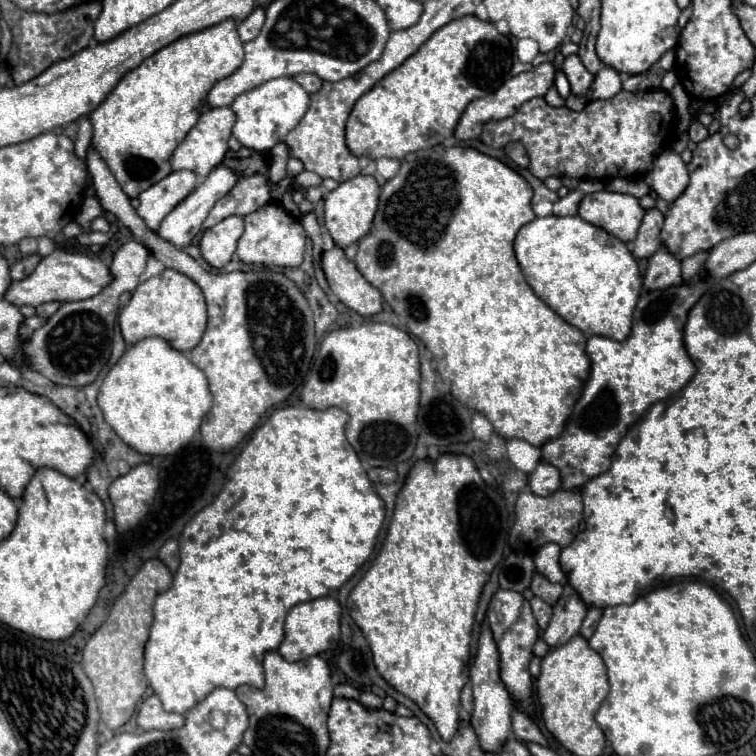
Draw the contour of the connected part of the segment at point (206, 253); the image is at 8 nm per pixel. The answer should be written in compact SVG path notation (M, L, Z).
M229 216L209 228L201 238L201 254L213 268L223 268L235 254L237 242L243 234L243 218Z

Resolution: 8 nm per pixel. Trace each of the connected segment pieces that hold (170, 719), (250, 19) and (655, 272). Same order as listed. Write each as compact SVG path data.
M149 696L137 714L137 726L139 730L175 730L185 724L185 718L181 714L167 712L159 700L159 696Z
M255 8L243 22L237 24L237 32L241 36L241 42L253 40L261 32L263 24L265 24L265 10L263 8Z
M665 246L657 254L649 258L647 274L645 274L645 290L655 290L655 288L669 288L675 284L681 284L681 262L677 260L675 254L671 254Z

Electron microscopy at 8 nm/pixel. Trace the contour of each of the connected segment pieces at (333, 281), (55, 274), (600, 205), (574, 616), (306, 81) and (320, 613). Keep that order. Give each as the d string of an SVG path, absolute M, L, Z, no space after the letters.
M335 246L333 250L325 252L321 258L321 268L327 276L331 292L351 310L361 316L375 316L383 310L383 296L381 292L371 286L357 266L345 258L343 250Z
M55 250L47 258L39 262L39 266L21 282L11 282L5 298L15 306L39 306L45 302L73 302L73 300L87 300L97 296L105 286L113 282L109 266L91 254L85 254L81 250Z
M607 190L587 194L579 206L581 218L607 230L623 242L635 240L643 212L639 198Z
M565 584L559 602L553 606L553 618L543 634L543 640L551 648L569 642L579 632L585 614L587 614L587 604L581 600L575 588Z
M297 74L295 80L297 80L309 94L319 92L319 88L321 88L321 84L323 84L323 80L321 80L319 76L315 76L315 74Z
M331 596L293 606L287 614L287 620L285 620L285 640L277 652L287 662L299 662L307 656L317 656L317 654L323 654L327 650L335 650L339 646L339 640L341 640L339 620L341 620L341 606Z

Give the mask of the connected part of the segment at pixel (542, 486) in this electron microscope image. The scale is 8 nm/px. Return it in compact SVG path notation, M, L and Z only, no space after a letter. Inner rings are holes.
M539 462L539 466L529 476L529 488L537 496L549 496L561 488L561 474L549 462Z

